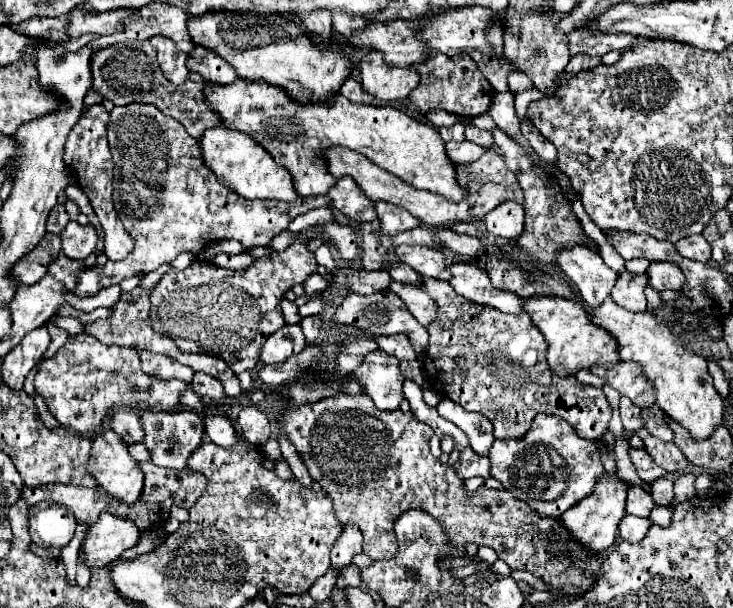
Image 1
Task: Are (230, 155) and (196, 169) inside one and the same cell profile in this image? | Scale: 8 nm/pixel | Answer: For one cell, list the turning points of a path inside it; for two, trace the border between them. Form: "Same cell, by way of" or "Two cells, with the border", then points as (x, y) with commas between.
Two cells, with the border (199, 141), (206, 166), (225, 187), (232, 189), (248, 200), (279, 200), (286, 202), (296, 200)

